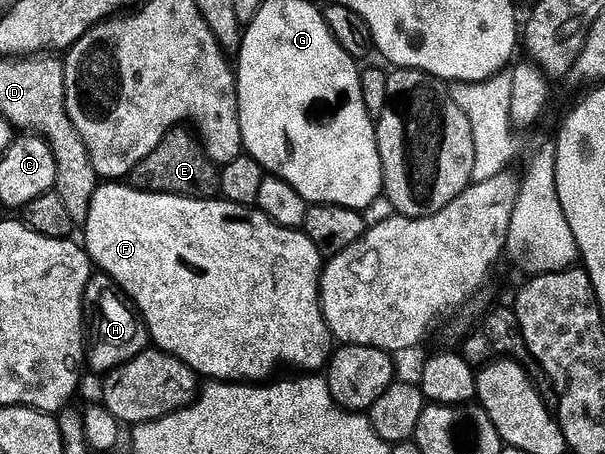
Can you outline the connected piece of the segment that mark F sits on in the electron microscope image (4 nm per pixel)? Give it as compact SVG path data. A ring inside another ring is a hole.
M103 182L93 194L89 218L82 232L87 239L85 251L91 257L92 265L102 275L111 278L116 288L142 316L150 343L156 349L175 355L200 377L211 376L207 378L215 382L267 382L276 375L274 372L278 368L299 368L295 370L303 374L315 374L326 369L333 351L333 337L319 301L319 283L323 277L325 257L317 250L317 246L313 246L313 242L309 242L302 230L278 225L255 206L246 208L240 204L230 204L222 198L194 200L184 196L143 192L123 182Z

